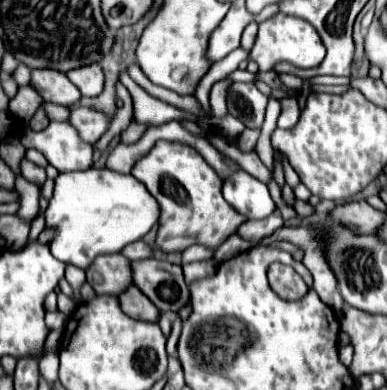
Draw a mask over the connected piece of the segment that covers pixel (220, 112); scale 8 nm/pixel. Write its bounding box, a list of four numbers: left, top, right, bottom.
[210,78,232,118]

